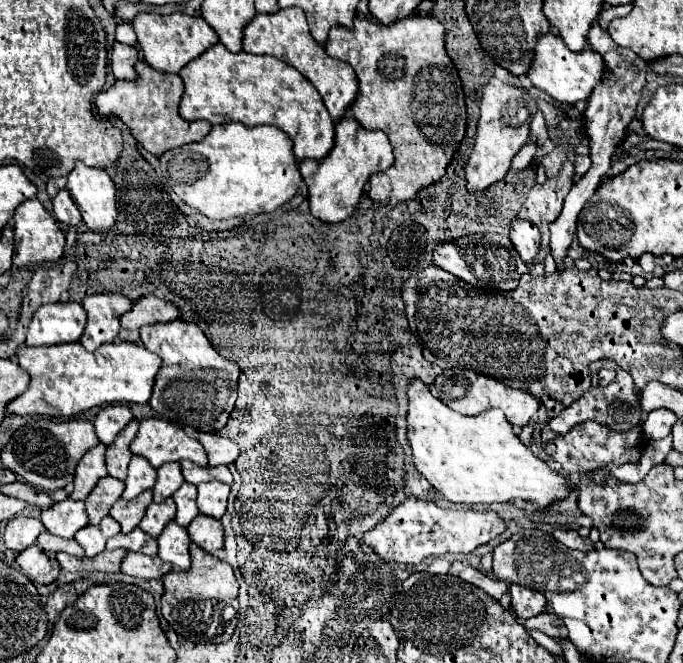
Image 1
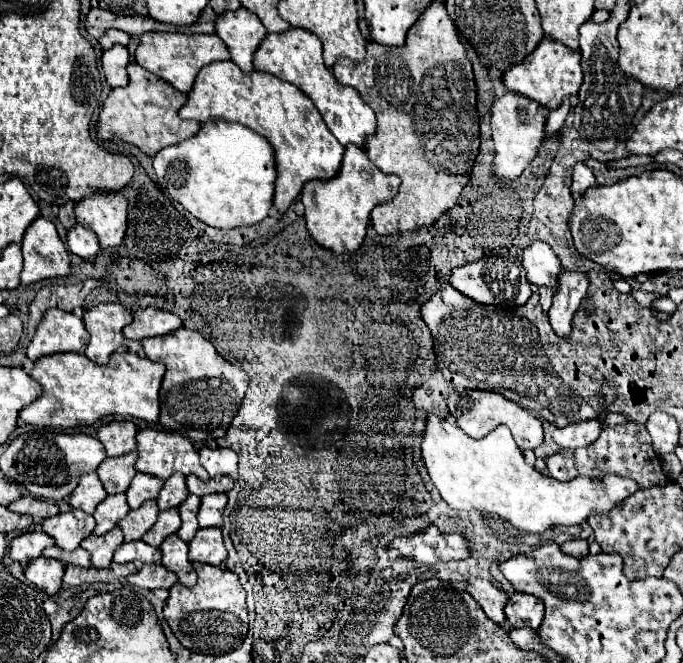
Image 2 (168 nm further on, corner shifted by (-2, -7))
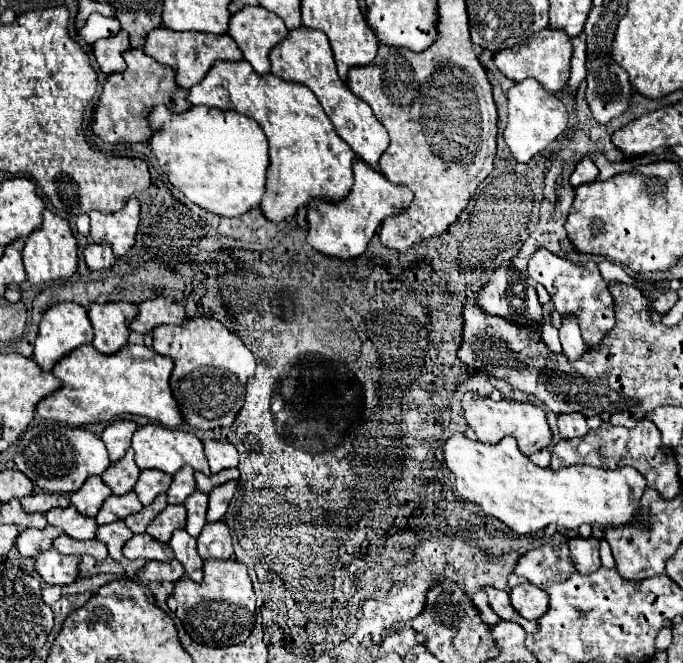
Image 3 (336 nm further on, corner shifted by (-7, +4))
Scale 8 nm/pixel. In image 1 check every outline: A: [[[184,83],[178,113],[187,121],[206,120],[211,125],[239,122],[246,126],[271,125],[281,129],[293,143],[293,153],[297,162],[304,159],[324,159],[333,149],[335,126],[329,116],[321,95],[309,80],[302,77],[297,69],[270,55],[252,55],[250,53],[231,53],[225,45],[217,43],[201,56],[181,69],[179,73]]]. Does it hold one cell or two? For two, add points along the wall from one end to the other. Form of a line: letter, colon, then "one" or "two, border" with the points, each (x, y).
A: one

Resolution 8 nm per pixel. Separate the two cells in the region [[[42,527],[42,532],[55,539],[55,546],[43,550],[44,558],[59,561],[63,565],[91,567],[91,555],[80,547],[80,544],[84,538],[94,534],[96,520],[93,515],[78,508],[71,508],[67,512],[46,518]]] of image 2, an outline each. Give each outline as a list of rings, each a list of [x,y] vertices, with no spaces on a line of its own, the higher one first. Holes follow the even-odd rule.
[[[71,508],[67,512],[46,518],[42,527],[42,532],[55,539],[55,545],[63,550],[72,551],[80,548],[84,538],[94,534],[96,520],[93,515],[81,509]]]
[[[51,546],[45,548],[42,552],[44,558],[50,558],[52,560],[59,561],[66,564],[74,564],[80,567],[91,567],[91,555],[83,547],[77,548],[72,551],[63,550],[59,546]]]

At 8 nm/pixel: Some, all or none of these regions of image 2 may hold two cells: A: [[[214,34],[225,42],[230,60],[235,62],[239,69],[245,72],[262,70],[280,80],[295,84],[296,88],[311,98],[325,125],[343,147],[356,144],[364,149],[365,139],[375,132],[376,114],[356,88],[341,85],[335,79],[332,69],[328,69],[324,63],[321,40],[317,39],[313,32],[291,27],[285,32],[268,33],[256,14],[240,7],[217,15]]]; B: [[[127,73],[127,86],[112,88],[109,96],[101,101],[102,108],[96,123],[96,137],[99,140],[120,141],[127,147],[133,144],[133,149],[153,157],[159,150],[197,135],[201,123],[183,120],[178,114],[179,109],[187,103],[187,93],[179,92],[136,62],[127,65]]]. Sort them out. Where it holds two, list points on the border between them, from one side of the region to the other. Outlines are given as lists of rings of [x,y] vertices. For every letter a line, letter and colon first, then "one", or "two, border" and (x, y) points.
A: two, border (267, 32), (252, 55), (252, 65), (254, 68)
B: one

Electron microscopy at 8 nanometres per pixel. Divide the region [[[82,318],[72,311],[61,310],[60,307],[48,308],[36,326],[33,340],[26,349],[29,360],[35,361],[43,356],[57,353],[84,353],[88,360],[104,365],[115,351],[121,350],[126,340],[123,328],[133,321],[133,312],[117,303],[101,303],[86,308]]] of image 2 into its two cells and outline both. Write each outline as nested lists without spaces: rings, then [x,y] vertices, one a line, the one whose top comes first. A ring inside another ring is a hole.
[[[101,303],[86,308],[83,322],[89,331],[89,341],[84,356],[104,365],[115,351],[121,350],[126,340],[123,328],[133,321],[133,312],[117,303]]]
[[[60,307],[48,308],[34,333],[25,353],[32,361],[50,354],[84,353],[89,341],[83,319]]]

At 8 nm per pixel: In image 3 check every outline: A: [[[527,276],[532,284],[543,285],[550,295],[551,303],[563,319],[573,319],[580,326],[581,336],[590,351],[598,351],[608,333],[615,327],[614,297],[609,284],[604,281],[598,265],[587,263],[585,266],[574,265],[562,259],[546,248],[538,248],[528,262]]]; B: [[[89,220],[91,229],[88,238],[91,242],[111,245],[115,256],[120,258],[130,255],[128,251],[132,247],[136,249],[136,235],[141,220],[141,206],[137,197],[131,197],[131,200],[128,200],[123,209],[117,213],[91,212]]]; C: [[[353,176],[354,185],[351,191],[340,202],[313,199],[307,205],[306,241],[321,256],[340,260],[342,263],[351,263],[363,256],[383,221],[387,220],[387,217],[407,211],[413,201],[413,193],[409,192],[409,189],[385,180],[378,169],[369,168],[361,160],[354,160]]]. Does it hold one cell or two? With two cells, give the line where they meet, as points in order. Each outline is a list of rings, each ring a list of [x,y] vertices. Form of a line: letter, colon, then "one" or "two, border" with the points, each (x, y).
A: one
B: one
C: one

